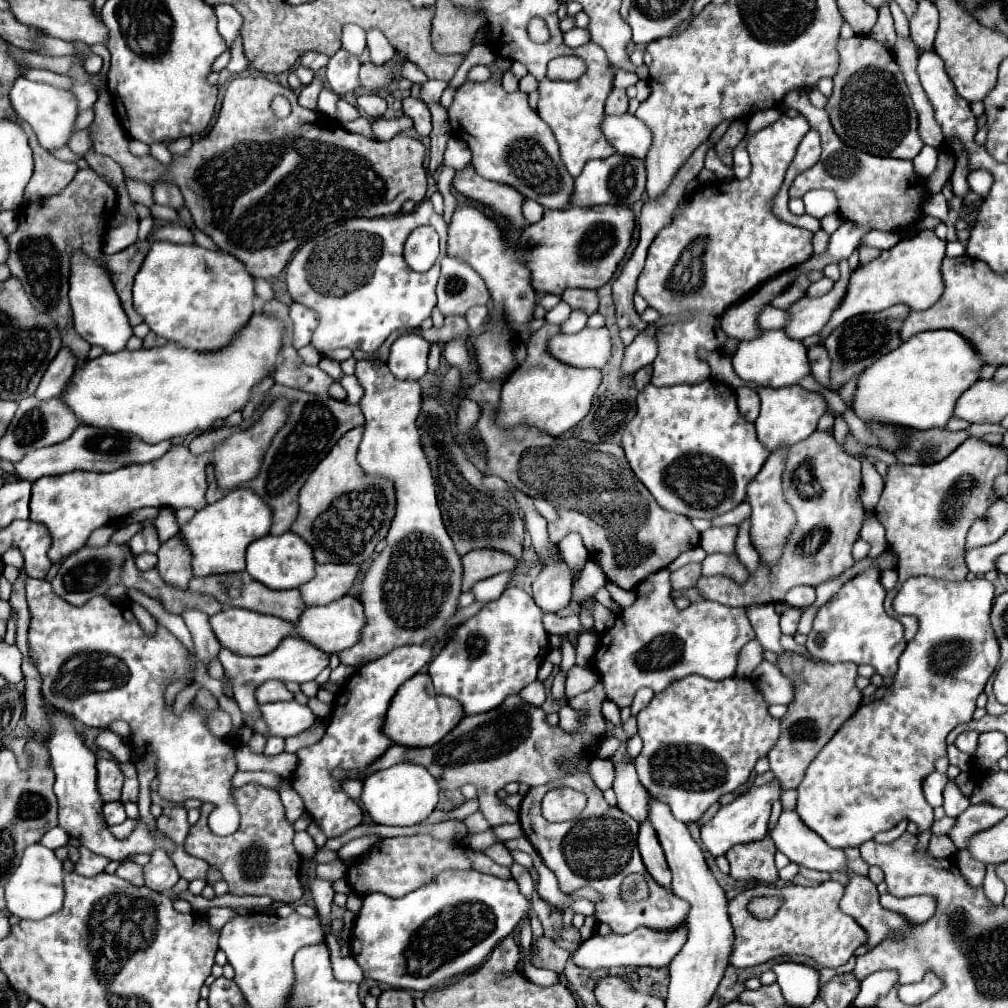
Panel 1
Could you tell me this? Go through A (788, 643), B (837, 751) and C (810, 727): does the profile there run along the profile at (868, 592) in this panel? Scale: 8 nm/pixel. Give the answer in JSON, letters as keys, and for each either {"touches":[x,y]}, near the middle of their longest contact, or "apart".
{"A":{"touches":[813,656]},"B":{"touches":[899,657]},"C":{"touches":[842,662]}}

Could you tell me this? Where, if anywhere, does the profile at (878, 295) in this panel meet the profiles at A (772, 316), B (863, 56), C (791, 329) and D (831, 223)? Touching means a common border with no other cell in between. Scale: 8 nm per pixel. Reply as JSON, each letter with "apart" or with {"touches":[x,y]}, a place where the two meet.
{"A":"apart","B":"apart","C":{"touches":[839,302]},"D":"apart"}

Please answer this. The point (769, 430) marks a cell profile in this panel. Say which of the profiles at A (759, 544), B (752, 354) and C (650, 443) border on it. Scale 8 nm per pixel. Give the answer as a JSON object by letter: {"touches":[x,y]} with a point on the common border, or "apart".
{"A":{"touches":[779,447]},"B":{"touches":[778,387]},"C":{"touches":[759,439]}}

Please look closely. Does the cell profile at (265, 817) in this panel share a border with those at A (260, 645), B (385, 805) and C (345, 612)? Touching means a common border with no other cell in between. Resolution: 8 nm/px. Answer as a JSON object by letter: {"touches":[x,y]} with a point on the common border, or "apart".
{"A":"apart","B":"apart","C":"apart"}

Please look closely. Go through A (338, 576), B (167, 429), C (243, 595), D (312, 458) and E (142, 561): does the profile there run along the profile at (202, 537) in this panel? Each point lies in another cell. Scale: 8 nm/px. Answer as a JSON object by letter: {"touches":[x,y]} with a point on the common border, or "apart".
{"A":"apart","B":"apart","C":{"touches":[218,574]},"D":{"touches":[264,503]},"E":"apart"}

